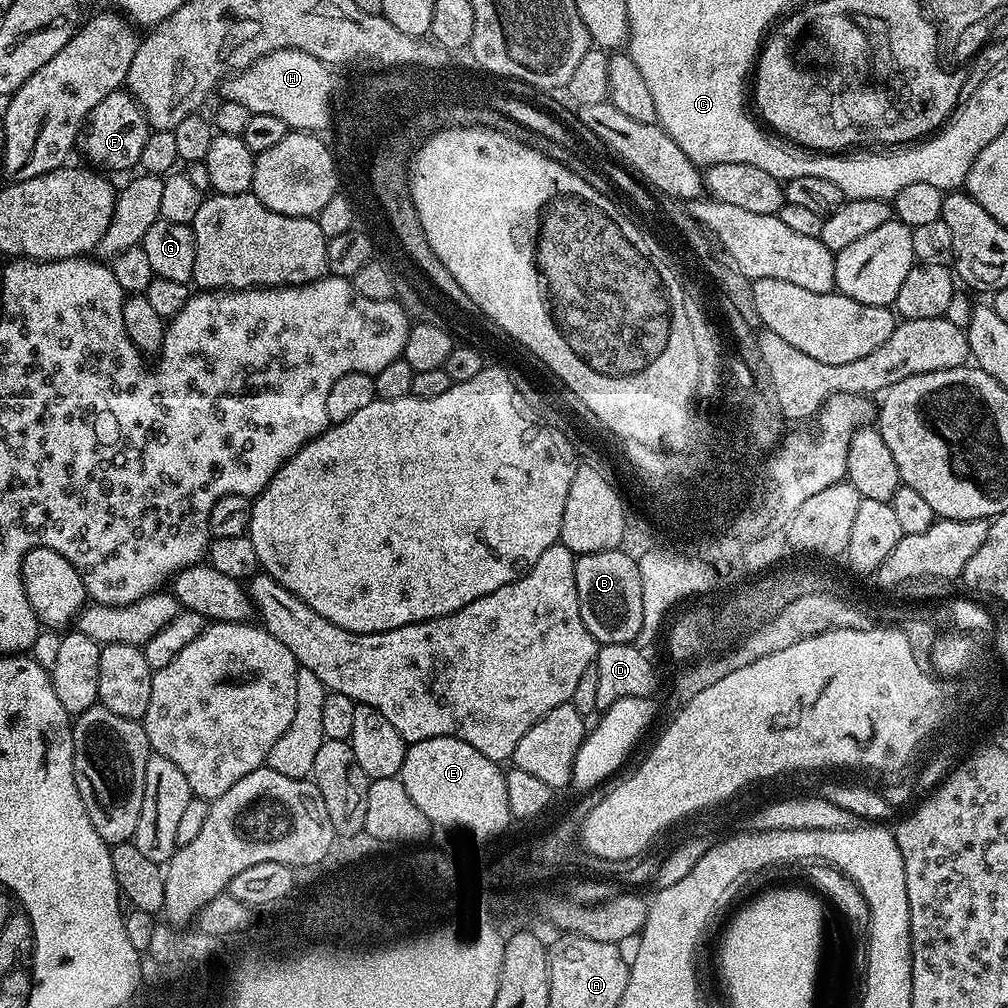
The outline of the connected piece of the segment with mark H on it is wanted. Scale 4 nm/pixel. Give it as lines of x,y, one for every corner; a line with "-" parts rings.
280,48
276,52
266,54
261,60
256,60
250,67
243,68
234,76
229,76
220,85
218,92
221,97
230,102
242,102
248,112
258,114
274,114
274,118
282,118
289,129
301,132
319,133
328,123
333,123
332,95
336,92
336,80
332,77
333,69
318,58
306,54
302,50

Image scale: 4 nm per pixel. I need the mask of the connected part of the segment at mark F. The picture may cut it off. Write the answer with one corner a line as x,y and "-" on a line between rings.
117,90
106,94
106,98
102,98
98,106
94,106
88,119
84,121
78,137
78,152
89,160
85,160
89,165
109,173
124,172
132,167
135,169
142,158
142,146
146,146
149,131
146,114
140,108
139,102
132,97
132,93

